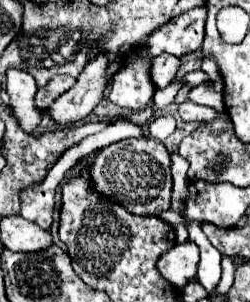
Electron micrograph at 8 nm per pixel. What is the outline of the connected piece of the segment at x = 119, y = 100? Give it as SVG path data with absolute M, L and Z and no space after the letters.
M133 55L133 59L113 75L109 99L127 109L145 109L157 91L153 79L149 79L151 63L153 59L145 59L145 55Z

